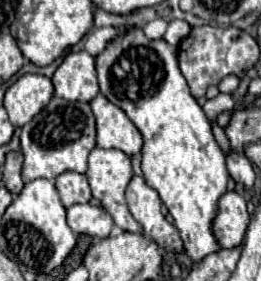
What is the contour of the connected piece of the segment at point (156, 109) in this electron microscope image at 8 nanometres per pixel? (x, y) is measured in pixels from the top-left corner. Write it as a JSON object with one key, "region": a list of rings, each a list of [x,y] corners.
{"region":[[[122,25],[118,35],[106,45],[106,49],[96,55],[96,73],[100,83],[100,93],[114,105],[118,105],[128,119],[142,133],[142,173],[146,183],[160,195],[162,203],[174,217],[174,225],[180,229],[186,255],[196,263],[210,253],[220,249],[212,233],[212,219],[216,215],[216,203],[222,193],[226,193],[228,171],[226,157],[218,147],[210,121],[198,101],[190,95],[188,83],[178,67],[178,47],[166,43],[164,39],[148,39],[140,27]]]}

